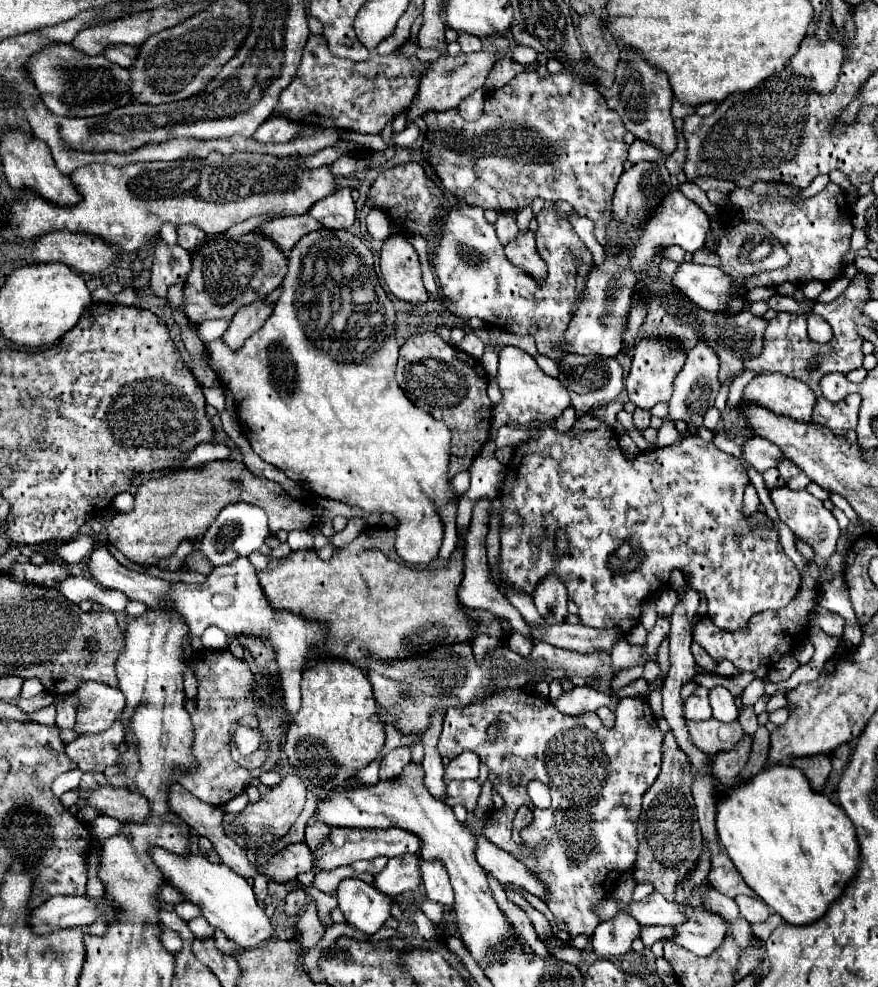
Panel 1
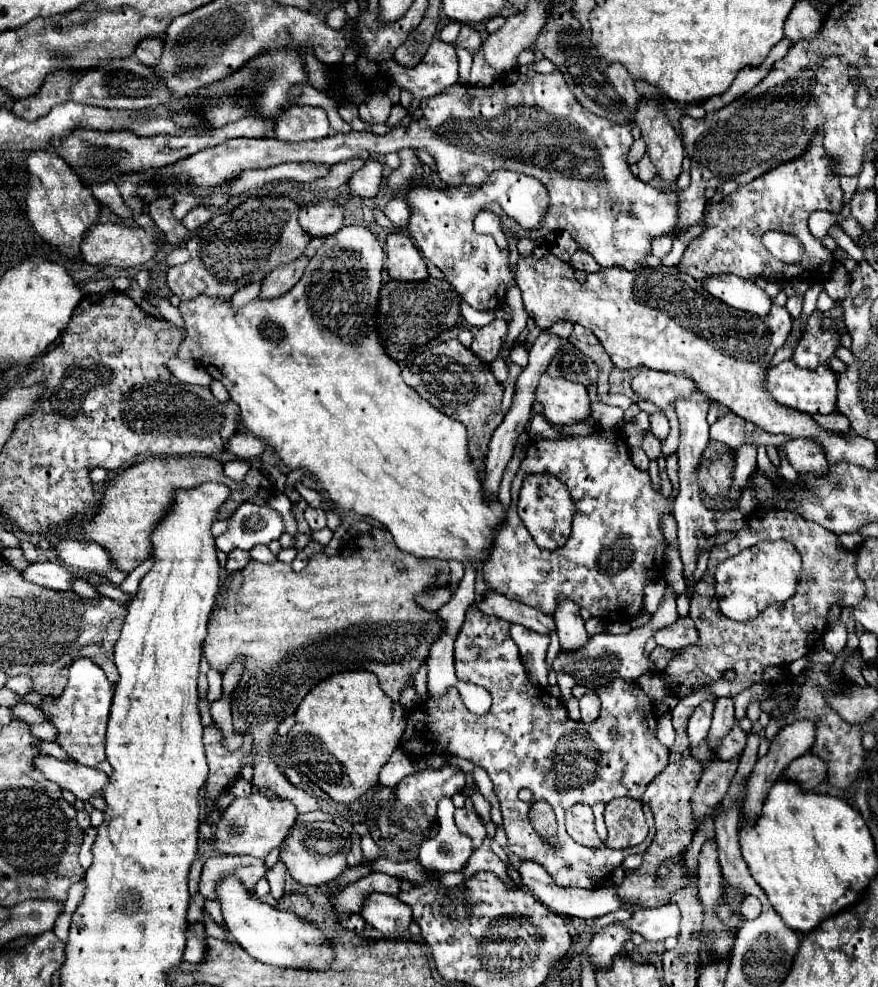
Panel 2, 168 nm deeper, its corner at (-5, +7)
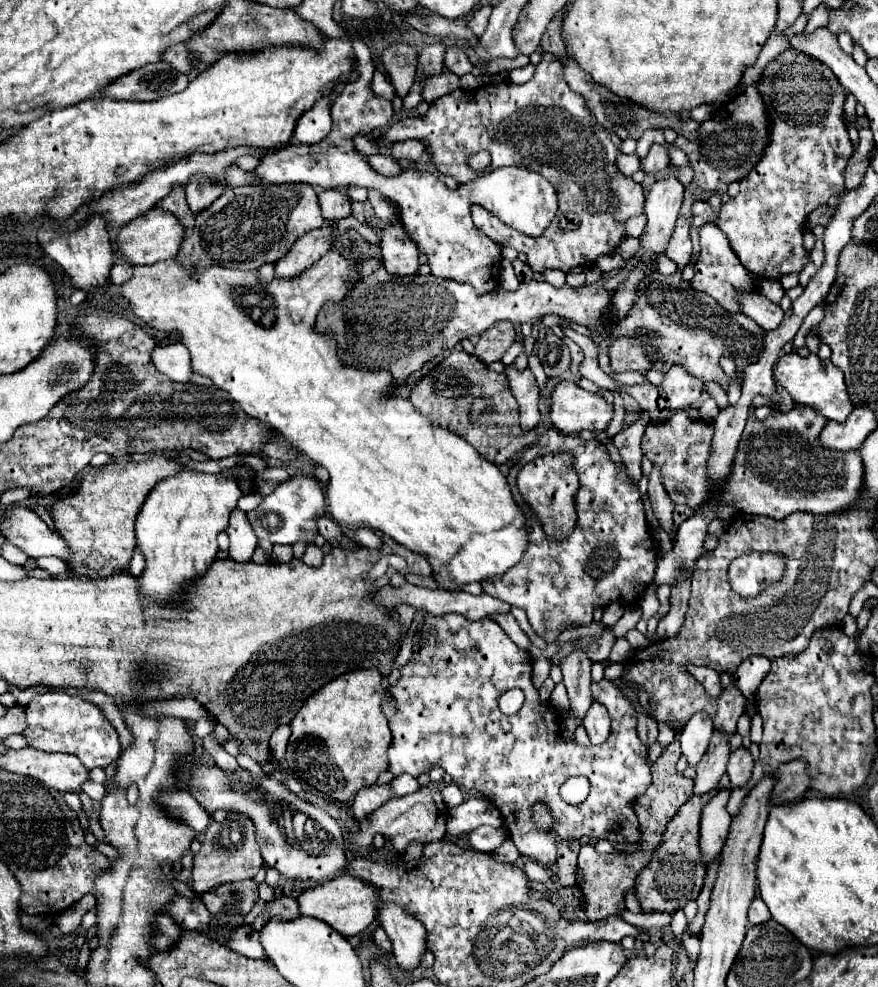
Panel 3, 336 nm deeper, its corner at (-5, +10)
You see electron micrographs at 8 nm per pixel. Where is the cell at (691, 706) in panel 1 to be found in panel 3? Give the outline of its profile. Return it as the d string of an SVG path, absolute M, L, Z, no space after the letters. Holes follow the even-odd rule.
M697 712L683 726L679 742L681 742L681 750L683 750L683 756L687 758L689 766L695 766L701 760L701 756L705 754L711 732L713 732L713 722L705 712Z

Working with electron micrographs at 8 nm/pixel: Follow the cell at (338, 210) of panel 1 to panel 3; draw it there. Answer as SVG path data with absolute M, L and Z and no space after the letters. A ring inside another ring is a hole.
M375 154L375 156L369 156L367 158L369 166L381 174L381 176L397 176L401 174L401 166L397 164L397 160L393 160L391 156L383 156L383 154Z

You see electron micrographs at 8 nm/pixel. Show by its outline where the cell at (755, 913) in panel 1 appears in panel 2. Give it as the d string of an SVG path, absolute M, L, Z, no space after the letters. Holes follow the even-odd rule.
M753 895L745 897L745 901L741 905L741 913L745 919L757 919L761 915L761 901Z

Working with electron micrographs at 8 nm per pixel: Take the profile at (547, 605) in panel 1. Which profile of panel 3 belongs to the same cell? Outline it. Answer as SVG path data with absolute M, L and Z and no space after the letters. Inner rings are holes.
M577 648L561 660L561 672L563 672L563 684L567 686L567 692L571 698L571 710L575 716L583 718L587 708L593 702L589 692L591 660L581 648Z

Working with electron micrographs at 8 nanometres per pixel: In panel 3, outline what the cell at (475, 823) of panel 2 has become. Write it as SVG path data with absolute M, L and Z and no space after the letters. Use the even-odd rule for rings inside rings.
M467 798L449 812L447 832L471 832L483 824L495 828L503 826L501 812L497 812L497 808L493 808L485 798Z

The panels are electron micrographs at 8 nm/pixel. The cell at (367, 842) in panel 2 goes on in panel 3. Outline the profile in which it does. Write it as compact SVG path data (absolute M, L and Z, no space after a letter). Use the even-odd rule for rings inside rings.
M399 774L399 776L395 776L387 786L391 788L391 794L393 794L391 798L399 798L399 796L409 794L409 792L415 792L415 790L419 788L417 778L409 778L407 774Z

